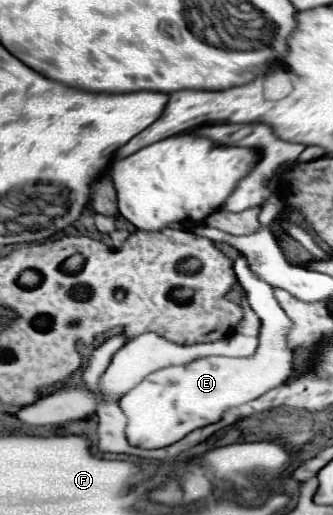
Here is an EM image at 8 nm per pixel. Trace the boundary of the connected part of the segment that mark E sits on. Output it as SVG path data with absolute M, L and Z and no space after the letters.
M252 274L250 280L246 282L246 294L248 294L248 304L250 308L258 314L262 326L260 326L260 346L256 350L254 356L250 358L200 358L194 360L186 366L174 366L174 368L166 368L160 370L152 376L148 376L148 380L144 380L140 386L136 386L134 390L130 390L124 398L122 398L122 410L128 416L128 442L132 446L138 448L148 448L148 450L156 450L156 448L166 448L176 444L178 440L186 438L190 432L204 428L208 424L218 422L226 410L230 410L232 406L240 406L246 404L262 394L266 394L272 388L278 388L282 384L286 384L286 380L294 380L294 376L298 376L300 372L300 350L288 344L288 334L292 330L292 320L286 316L286 312L280 308L278 300L274 298L274 286L268 284L266 280L262 280L260 276Z

